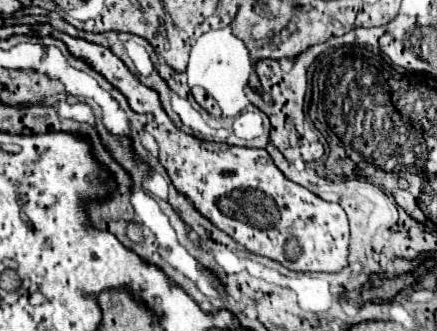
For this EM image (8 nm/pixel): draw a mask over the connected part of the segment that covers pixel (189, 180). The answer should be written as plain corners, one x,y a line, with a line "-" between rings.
45,25
43,35
53,35
65,41
75,57
83,57
129,99
129,105
135,113
151,115
151,125
147,123
145,131
157,139
161,155
159,161
167,169
177,191
189,197
199,213
209,217
241,247
249,249
251,253
275,259
291,271
335,273
347,265
349,223
339,203
325,201
313,191
287,179
265,149
203,141
177,129
161,107
159,93
151,87
145,87
109,47
89,43
81,37
71,37
59,29
53,29
51,25

